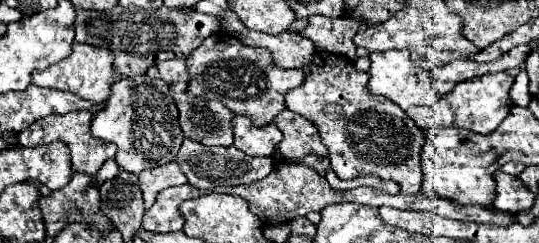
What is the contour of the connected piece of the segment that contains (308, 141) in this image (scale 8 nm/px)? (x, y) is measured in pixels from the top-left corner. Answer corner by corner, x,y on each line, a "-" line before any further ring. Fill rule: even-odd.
284,109
274,119
274,125
284,133
284,139
278,145
284,159
296,161
296,159
302,159
310,153
326,157
328,149
322,145
316,127
308,119
304,119
302,115
292,113
290,109

